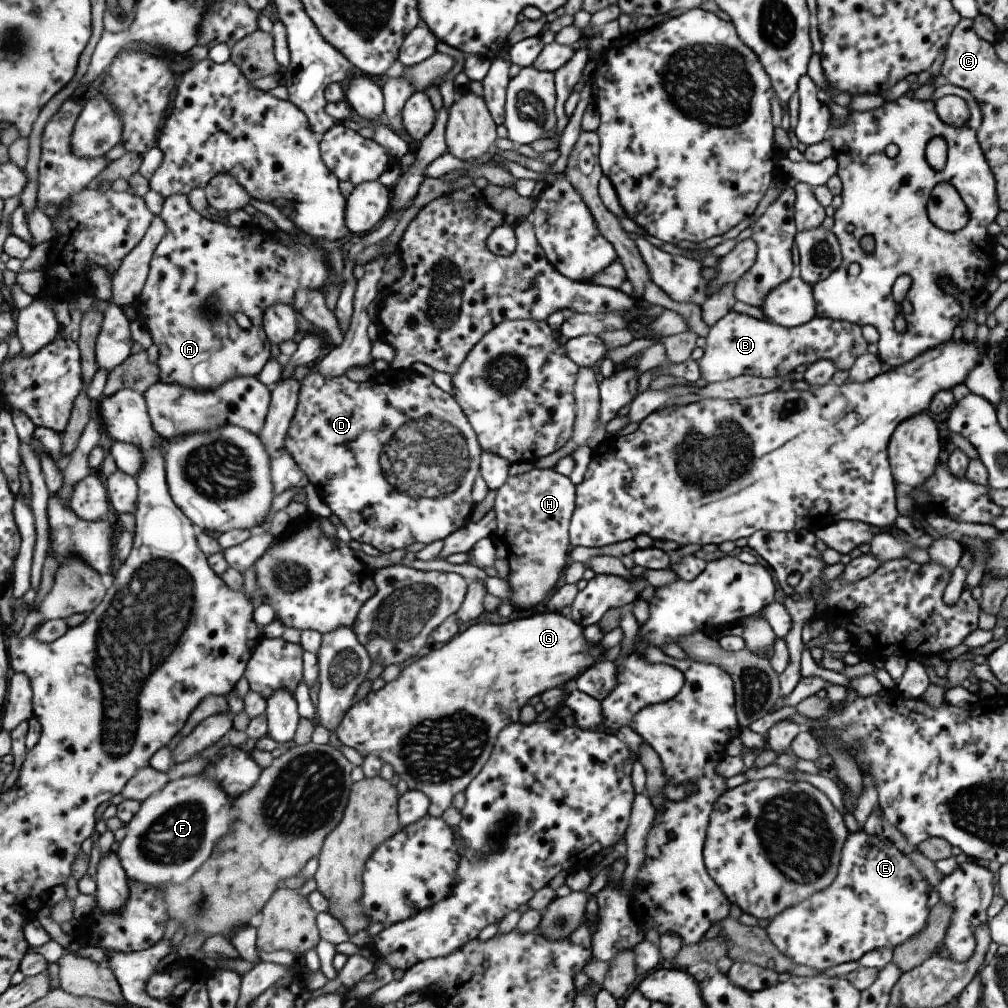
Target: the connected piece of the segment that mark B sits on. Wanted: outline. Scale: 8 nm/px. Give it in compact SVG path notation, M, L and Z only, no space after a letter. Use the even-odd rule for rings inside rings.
M730 311L709 327L708 334L699 343L696 362L701 378L709 384L741 375L781 378L794 372L797 366L817 360L829 360L836 371L849 371L855 360L866 353L867 346L861 328L846 321L814 317L803 325L783 327Z

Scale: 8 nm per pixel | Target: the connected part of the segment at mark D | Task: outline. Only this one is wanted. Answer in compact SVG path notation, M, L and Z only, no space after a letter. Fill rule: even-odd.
M318 364L310 366L309 369L311 369L310 373L302 380L299 408L297 408L297 412L293 416L291 426L289 426L285 448L297 460L297 464L301 466L301 470L305 472L308 480L314 485L319 497L330 508L332 514L337 514L341 518L341 523L348 529L352 539L359 543L371 545L381 553L389 553L397 549L406 549L415 542L426 546L437 540L443 541L449 534L455 533L455 530L462 529L463 526L469 524L469 515L474 506L471 499L471 490L473 482L478 476L482 451L477 443L475 432L471 429L459 404L447 390L439 389L429 378L417 376L417 372L411 368L399 370L390 366L388 369L377 370L373 372L370 380L365 383L352 382L346 375L337 376L337 378L327 378L327 376L323 376L319 372Z

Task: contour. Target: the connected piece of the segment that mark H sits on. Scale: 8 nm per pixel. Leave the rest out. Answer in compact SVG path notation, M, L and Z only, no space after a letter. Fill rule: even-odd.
M536 466L525 474L509 476L495 492L493 512L497 518L497 528L495 528L497 538L493 540L493 547L501 554L499 562L503 562L509 570L509 572L497 571L497 577L508 582L511 592L508 601L515 609L520 611L533 609L561 580L562 572L569 563L568 528L575 506L574 500L575 488L569 478L561 476L555 470L538 469Z

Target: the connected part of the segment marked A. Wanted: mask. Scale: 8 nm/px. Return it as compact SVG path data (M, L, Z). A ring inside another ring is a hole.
M173 194L166 199L163 212L161 212L161 218L167 226L167 235L163 238L153 254L153 258L150 263L150 274L141 292L141 296L136 303L137 316L138 319L143 323L144 327L148 330L151 338L152 344L155 344L160 351L160 358L157 362L159 366L159 378L161 382L167 384L179 384L179 386L185 386L185 388L193 388L193 390L217 390L221 388L227 380L231 378L241 378L243 376L259 376L261 372L269 364L271 360L271 341L266 334L264 327L264 320L266 317L266 312L275 306L275 304L289 304L289 306L294 306L295 297L297 292L301 290L321 290L321 288L326 289L325 282L331 272L334 269L331 267L331 262L327 258L327 252L321 248L320 245L316 245L315 242L310 246L305 246L299 242L293 242L291 246L287 244L287 240L279 240L274 233L261 231L259 228L252 227L248 225L246 227L235 228L229 226L229 224L223 224L223 222L213 222L204 218L189 204L189 194ZM242 313L246 315L251 326L247 330L241 328L237 324L237 314Z

